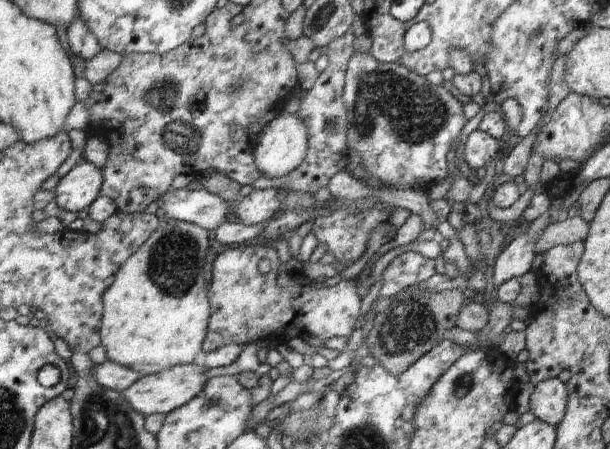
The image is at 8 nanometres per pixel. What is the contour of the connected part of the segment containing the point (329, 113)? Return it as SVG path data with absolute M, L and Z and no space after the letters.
M351 29L345 36L340 37L326 47L328 49L329 65L318 76L313 87L307 91L307 95L297 110L298 115L308 126L308 154L306 155L305 171L303 175L313 175L313 177L293 177L293 172L289 176L289 187L293 192L317 193L323 187L329 187L331 179L319 179L317 175L327 175L333 177L339 173L339 161L343 159L345 151L349 149L350 141L347 135L347 123L350 122L349 111L346 106L344 93L346 92L346 73L349 60L353 57L353 43L355 43L354 31Z

